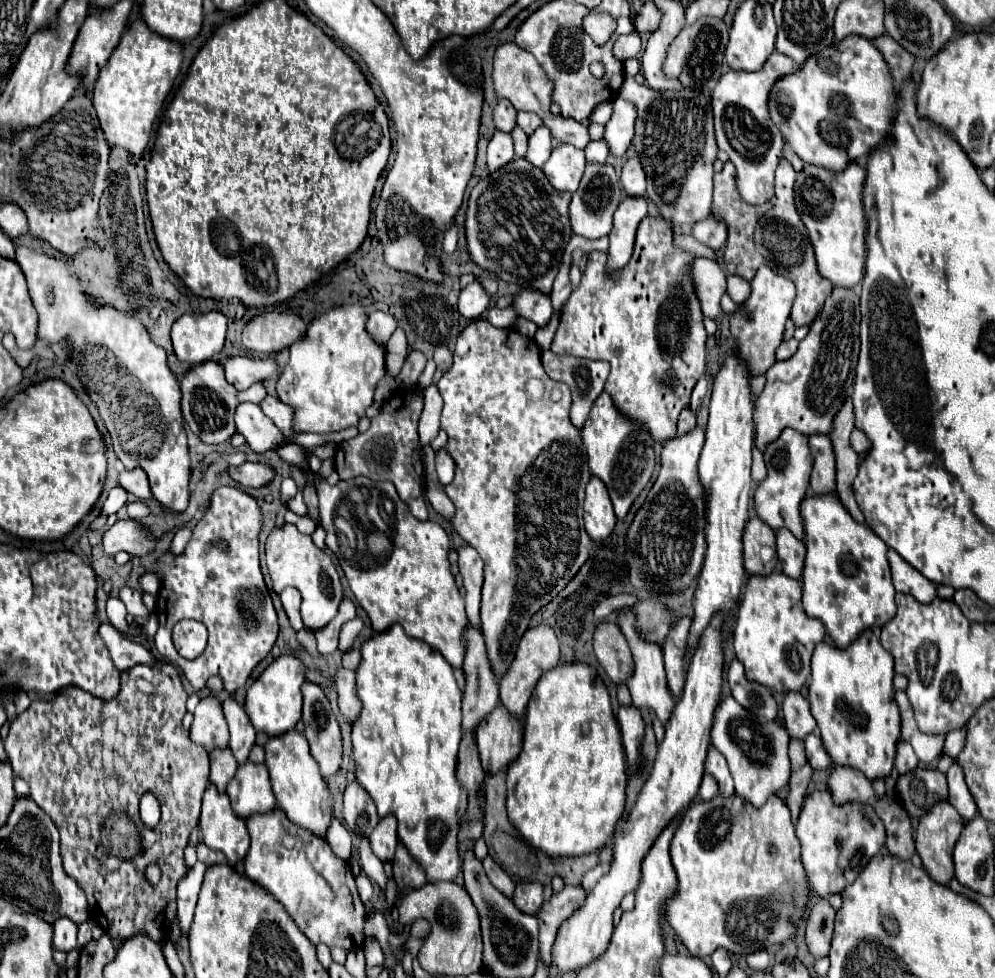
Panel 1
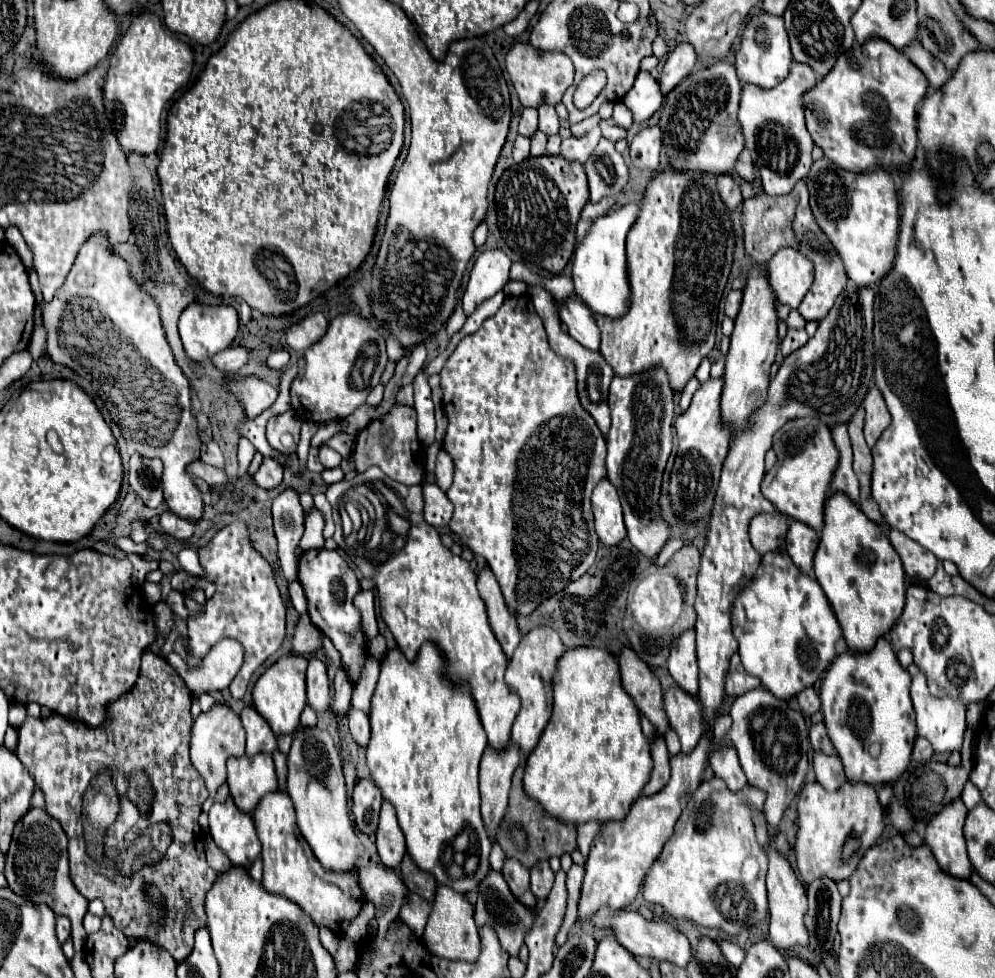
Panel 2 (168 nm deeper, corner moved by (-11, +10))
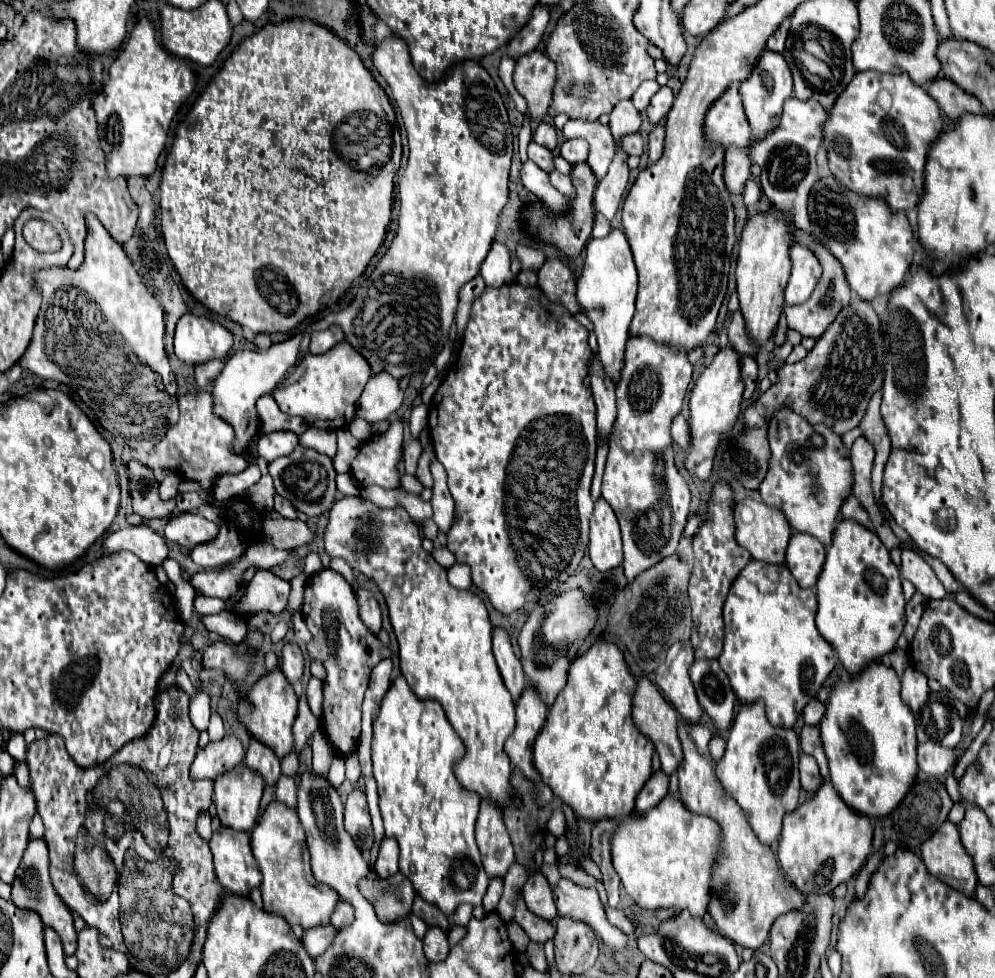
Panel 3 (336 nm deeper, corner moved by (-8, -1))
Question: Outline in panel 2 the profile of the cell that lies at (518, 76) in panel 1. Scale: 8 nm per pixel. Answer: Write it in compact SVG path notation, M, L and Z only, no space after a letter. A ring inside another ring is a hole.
M515 43L507 53L507 71L513 79L513 85L517 89L517 95L523 103L523 107L539 107L539 105L557 105L567 91L567 87L573 83L575 69L571 65L571 59L563 53L551 53L551 51L537 51L531 45Z

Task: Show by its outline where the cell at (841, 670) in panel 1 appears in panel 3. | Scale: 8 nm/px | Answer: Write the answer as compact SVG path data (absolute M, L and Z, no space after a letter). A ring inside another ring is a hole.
M880 660L868 664L848 682L840 680L832 686L820 736L830 764L830 782L836 792L852 810L870 818L888 816L918 774L918 742L912 712L900 700L898 674Z

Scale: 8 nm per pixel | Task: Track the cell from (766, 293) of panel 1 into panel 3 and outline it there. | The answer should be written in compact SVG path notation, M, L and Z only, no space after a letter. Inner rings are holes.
M794 244L790 248L790 262L792 262L792 274L786 286L786 304L794 306L810 298L822 268L816 256L800 244Z

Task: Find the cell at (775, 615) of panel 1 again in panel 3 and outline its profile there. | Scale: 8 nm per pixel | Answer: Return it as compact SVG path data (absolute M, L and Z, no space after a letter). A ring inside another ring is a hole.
M752 560L744 572L734 580L728 598L724 602L724 652L720 656L720 666L730 678L730 684L738 696L738 700L754 702L758 698L766 704L766 716L772 724L784 724L792 728L804 704L808 704L824 680L836 666L836 652L832 646L820 636L816 628L816 612L818 600L812 588L800 588L786 564L768 564L760 560Z

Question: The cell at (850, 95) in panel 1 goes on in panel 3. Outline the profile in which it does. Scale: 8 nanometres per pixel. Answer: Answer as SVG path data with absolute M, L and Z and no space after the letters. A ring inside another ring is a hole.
M856 72L828 112L822 144L840 184L862 196L880 196L892 210L902 212L916 206L922 196L926 152L940 130L940 106L922 86L912 84L906 72ZM882 96L890 100L884 102Z

